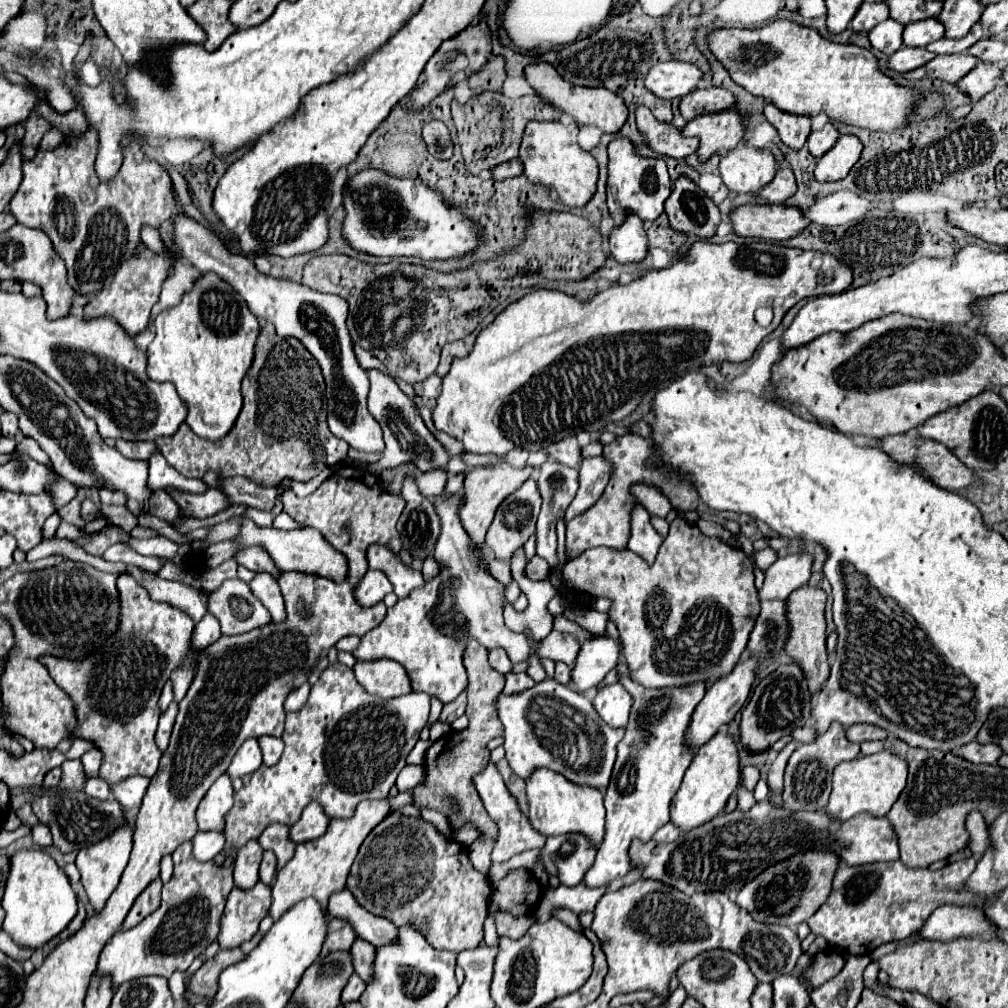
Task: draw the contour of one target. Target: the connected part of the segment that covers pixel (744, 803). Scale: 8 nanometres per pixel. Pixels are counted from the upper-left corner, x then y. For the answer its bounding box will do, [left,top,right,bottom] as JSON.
[736,786,756,812]

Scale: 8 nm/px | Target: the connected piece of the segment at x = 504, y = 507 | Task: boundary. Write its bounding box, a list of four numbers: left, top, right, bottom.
[486,478,542,562]

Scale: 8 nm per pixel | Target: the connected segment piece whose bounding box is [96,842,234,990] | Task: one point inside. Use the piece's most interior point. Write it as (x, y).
(188, 921)

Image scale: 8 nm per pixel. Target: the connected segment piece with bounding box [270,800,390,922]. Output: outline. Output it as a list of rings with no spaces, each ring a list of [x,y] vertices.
[[[364,800],[358,804],[352,818],[332,820],[324,836],[298,844],[292,860],[274,878],[270,918],[276,922],[284,914],[284,908],[292,908],[304,898],[316,898],[320,906],[328,912],[328,898],[334,892],[340,892],[346,888],[346,878],[350,874],[350,866],[358,854],[360,844],[372,832],[372,828],[386,818],[388,812],[390,812],[390,806],[386,800],[378,800],[378,802]]]

